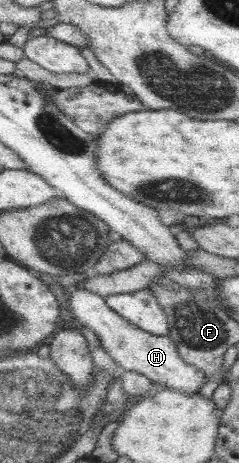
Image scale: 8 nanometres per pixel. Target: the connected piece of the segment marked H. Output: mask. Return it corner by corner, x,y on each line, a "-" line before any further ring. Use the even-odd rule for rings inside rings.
74,288
69,290
69,293
69,306
74,318
81,326
90,328
98,336
107,354
125,372
141,374
159,387
175,389
185,394
199,392
206,383
206,377
209,376
181,358
171,336
159,336
141,330
111,310
99,294
84,288

